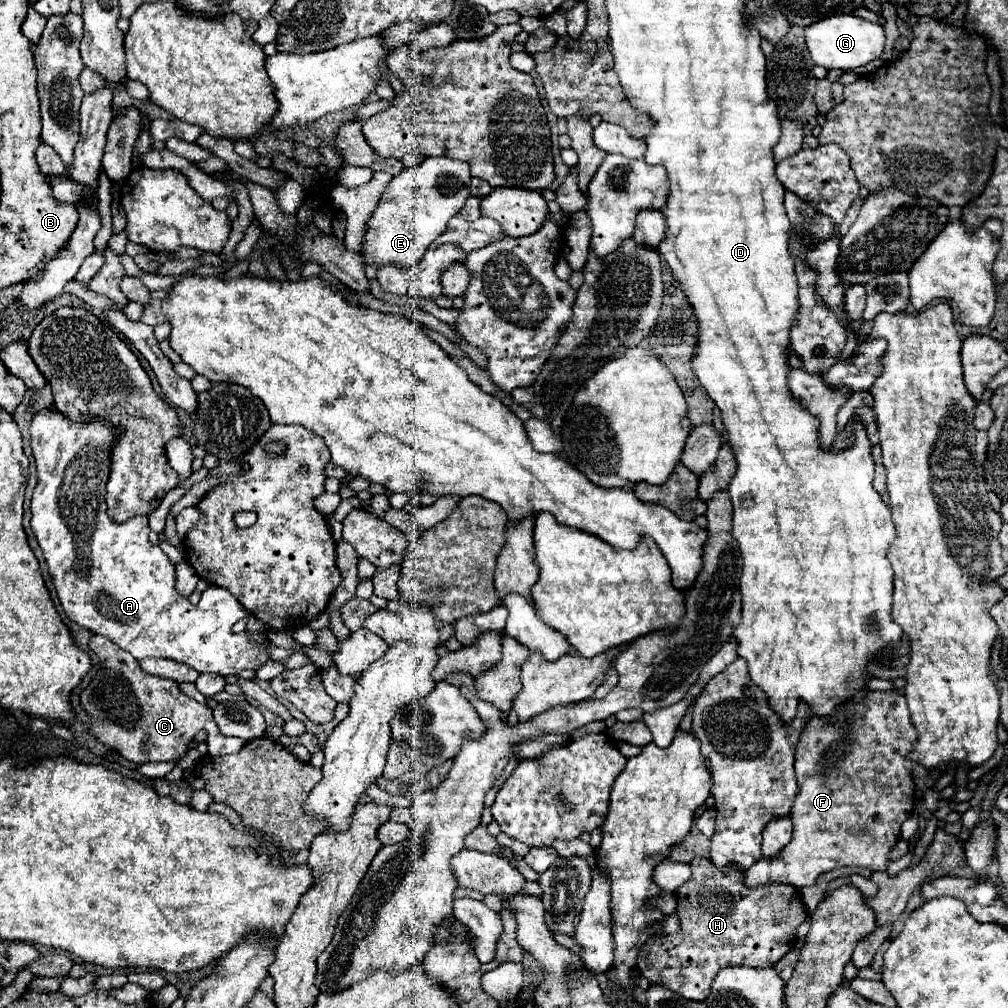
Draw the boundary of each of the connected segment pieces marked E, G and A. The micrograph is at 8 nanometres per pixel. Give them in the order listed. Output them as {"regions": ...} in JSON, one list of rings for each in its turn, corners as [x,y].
{"regions":[[[[428,156],[416,168],[404,168],[398,176],[394,176],[392,182],[386,186],[386,190],[382,192],[378,206],[366,220],[362,248],[358,252],[364,260],[364,264],[374,264],[374,266],[394,264],[402,270],[414,268],[414,264],[418,264],[418,260],[422,260],[428,246],[446,230],[448,220],[464,208],[466,198],[470,196],[470,178],[472,178],[470,166],[466,162],[450,158],[450,156]]],[[[836,14],[830,18],[818,20],[816,24],[810,24],[806,28],[806,46],[812,54],[812,60],[818,66],[824,66],[828,70],[832,70],[832,68],[854,70],[858,66],[864,66],[864,64],[876,60],[882,54],[882,50],[884,50],[884,28],[880,24],[864,20],[860,16]]],[[[42,410],[34,416],[32,424],[30,424],[30,434],[32,434],[32,452],[34,452],[34,458],[36,458],[36,468],[38,468],[38,486],[34,490],[34,496],[32,496],[32,532],[36,534],[38,538],[38,544],[46,556],[46,562],[48,562],[48,570],[50,570],[50,576],[54,580],[54,586],[56,586],[56,592],[58,592],[58,598],[60,598],[60,604],[66,612],[66,616],[88,628],[92,634],[102,634],[106,638],[110,638],[114,644],[118,644],[122,650],[130,652],[136,660],[142,660],[142,658],[148,658],[148,656],[154,656],[154,658],[172,658],[172,660],[178,660],[178,662],[184,662],[188,664],[190,668],[194,668],[196,672],[200,674],[206,674],[206,672],[214,672],[214,674],[220,674],[220,676],[230,676],[230,674],[238,674],[240,670],[244,668],[250,668],[250,670],[258,670],[260,666],[264,666],[268,660],[270,660],[270,654],[268,654],[268,648],[262,650],[266,646],[274,646],[270,642],[267,633],[250,633],[249,631],[243,631],[243,634],[232,634],[232,626],[246,618],[246,610],[238,604],[238,600],[234,600],[234,596],[224,590],[224,596],[216,596],[216,604],[190,604],[188,598],[184,596],[178,596],[176,588],[174,588],[174,582],[176,582],[176,576],[174,576],[174,564],[168,560],[168,556],[160,550],[158,544],[150,544],[148,542],[148,534],[150,534],[150,528],[148,528],[148,516],[138,516],[138,518],[130,518],[126,520],[124,524],[114,524],[108,514],[106,514],[106,500],[104,500],[104,494],[106,494],[106,482],[108,482],[108,472],[110,472],[110,448],[114,444],[114,440],[122,434],[116,426],[112,426],[106,418],[90,418],[86,420],[86,424],[78,424],[78,422],[70,422],[66,416],[62,416],[60,412],[56,410]]]]}

